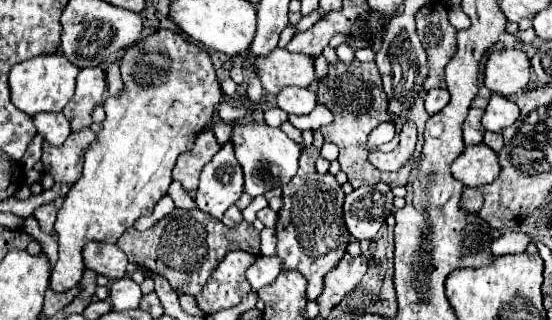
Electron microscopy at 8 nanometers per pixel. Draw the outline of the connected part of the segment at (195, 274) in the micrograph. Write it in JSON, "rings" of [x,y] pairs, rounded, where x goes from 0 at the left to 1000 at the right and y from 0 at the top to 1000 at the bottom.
{"rings":[[[312,656],[304,675],[297,675],[290,694],[283,694],[272,719],[250,725],[236,713],[225,725],[210,769],[232,800],[236,819],[268,831],[272,844],[293,856],[315,913],[322,919],[348,919],[355,925],[366,894],[373,888],[384,844],[395,831],[395,819],[420,781],[442,781],[460,800],[471,794],[471,731],[467,719],[438,694],[428,713],[406,706],[399,688],[373,675],[370,663],[351,656]]]}

